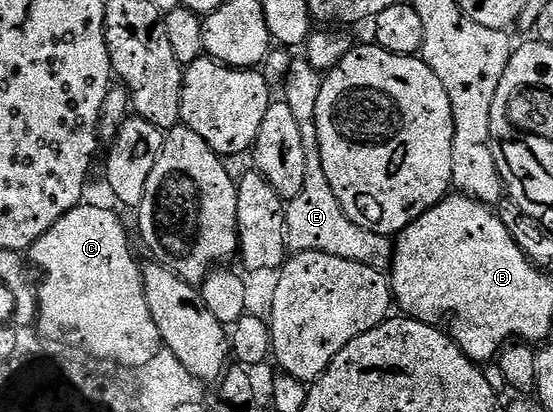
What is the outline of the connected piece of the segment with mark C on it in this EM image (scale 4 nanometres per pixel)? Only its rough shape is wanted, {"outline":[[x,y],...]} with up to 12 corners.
{"outline":[[112,209],[29,248],[48,339],[137,370],[162,351]]}

